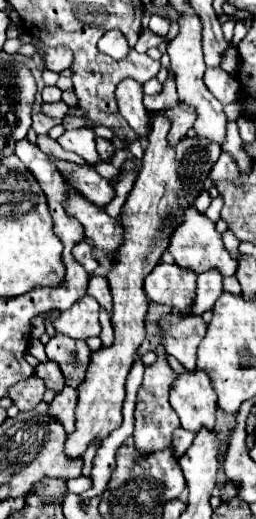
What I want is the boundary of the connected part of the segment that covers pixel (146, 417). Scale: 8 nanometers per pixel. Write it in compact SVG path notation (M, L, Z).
M158 347L156 353L158 353L156 363L146 367L144 381L142 381L142 387L138 391L136 413L134 413L134 417L136 417L134 441L136 441L136 447L138 447L140 453L152 453L152 451L160 451L160 449L170 447L172 445L172 431L176 427L180 427L180 419L178 419L176 411L172 411L172 407L168 403L168 391L170 391L172 381L176 379L176 373L166 361L164 347Z

